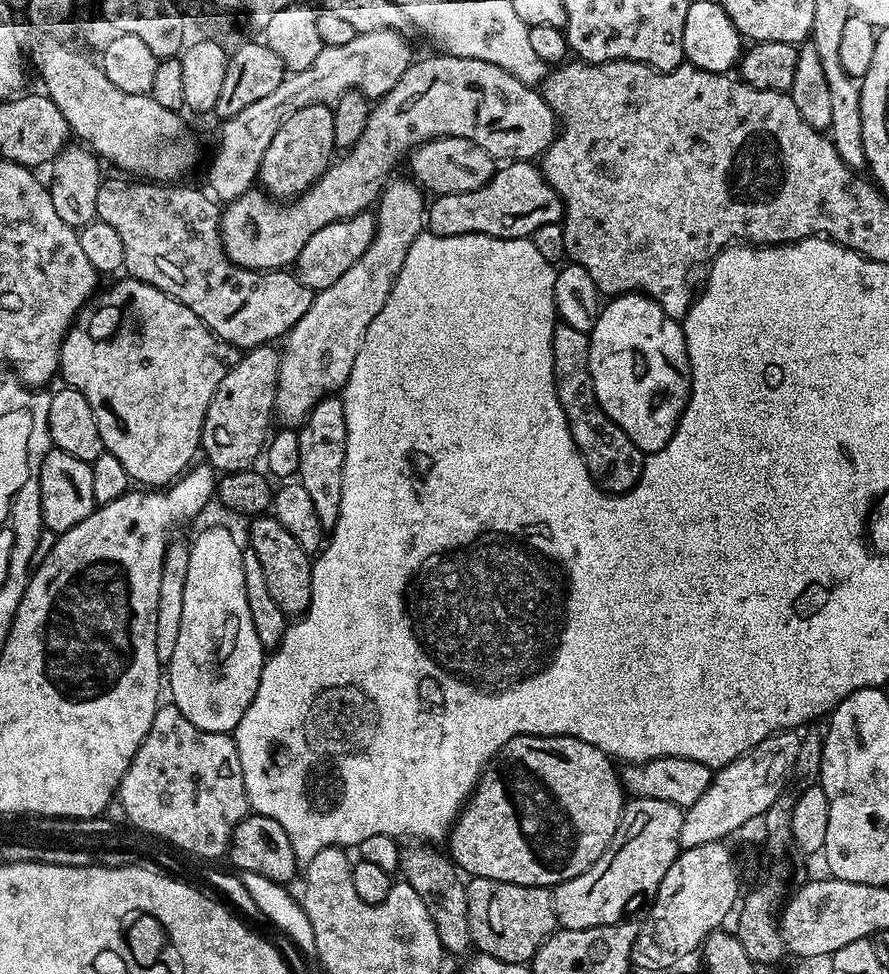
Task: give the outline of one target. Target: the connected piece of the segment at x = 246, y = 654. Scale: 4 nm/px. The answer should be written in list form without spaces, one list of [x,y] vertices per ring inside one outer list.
[[[204,528],[193,540],[188,550],[190,566],[183,591],[182,622],[173,657],[166,665],[166,688],[172,691],[171,703],[194,726],[207,732],[235,733],[242,714],[250,706],[260,685],[266,650],[258,638],[258,630],[250,619],[250,606],[246,602],[246,574],[244,573],[244,548],[228,528]]]

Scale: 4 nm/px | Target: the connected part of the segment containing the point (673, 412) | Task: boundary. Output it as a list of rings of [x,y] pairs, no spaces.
[[[627,292],[625,296],[611,297],[601,307],[600,317],[598,322],[594,322],[588,341],[590,342],[590,378],[594,378],[594,394],[598,394],[598,402],[602,406],[604,413],[628,435],[630,442],[634,442],[634,446],[638,446],[641,452],[651,454],[662,450],[662,446],[666,446],[666,442],[670,442],[670,438],[686,410],[688,399],[692,393],[692,368],[688,365],[688,351],[686,350],[681,321],[667,316],[662,310],[662,306],[658,306],[658,302],[654,302],[644,293]]]

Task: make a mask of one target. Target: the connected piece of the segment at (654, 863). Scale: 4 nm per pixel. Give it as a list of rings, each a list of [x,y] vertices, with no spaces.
[[[658,798],[629,799],[624,805],[618,830],[602,858],[598,858],[598,862],[594,862],[582,874],[551,889],[557,925],[570,930],[586,930],[594,926],[621,924],[624,920],[639,921],[651,908],[652,900],[658,894],[658,886],[662,886],[662,878],[666,878],[666,870],[670,870],[682,851],[680,835],[684,813],[685,809],[670,802],[658,802]]]

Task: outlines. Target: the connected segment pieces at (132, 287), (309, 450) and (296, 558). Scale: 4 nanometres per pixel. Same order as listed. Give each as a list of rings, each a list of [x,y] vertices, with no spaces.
[[[131,278],[123,279],[117,284],[110,285],[104,293],[101,291],[95,297],[94,302],[89,303],[76,315],[76,319],[72,321],[72,327],[68,329],[60,347],[59,375],[62,380],[64,376],[63,383],[67,387],[78,390],[78,394],[82,394],[86,398],[86,402],[90,402],[90,410],[94,410],[94,419],[98,422],[98,434],[102,434],[104,451],[114,454],[114,458],[118,458],[118,462],[122,462],[129,481],[136,483],[137,480],[140,483],[137,485],[160,490],[171,484],[173,480],[183,476],[193,461],[197,459],[195,456],[198,456],[201,451],[200,435],[206,418],[206,410],[210,406],[210,398],[214,398],[214,390],[218,390],[218,382],[222,382],[222,378],[228,373],[229,368],[236,364],[238,352],[231,344],[220,340],[211,332],[198,318],[198,314],[194,314],[194,310],[190,310],[190,306],[182,306],[182,302],[178,302],[170,294],[166,294],[146,282]]]
[[[328,394],[310,410],[298,431],[298,482],[310,494],[314,514],[318,514],[320,527],[331,530],[338,522],[342,510],[342,482],[346,462],[346,414],[344,401],[339,395]]]
[[[260,514],[251,521],[248,528],[247,547],[258,554],[258,562],[262,566],[262,575],[266,578],[266,587],[274,597],[274,602],[284,615],[289,618],[299,618],[310,606],[312,593],[312,562],[313,557],[302,546],[298,546],[298,538],[276,520],[275,515]]]

